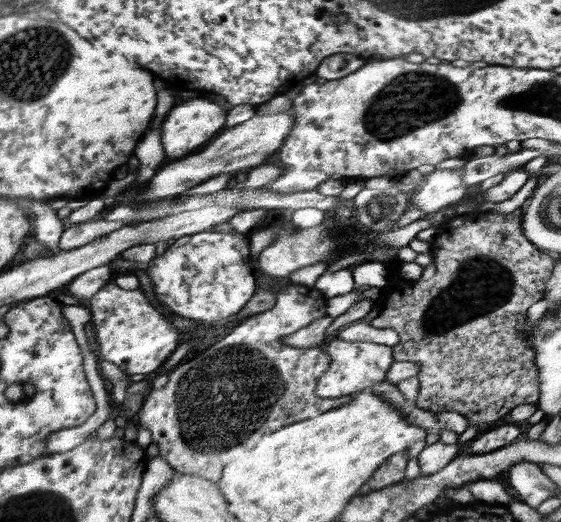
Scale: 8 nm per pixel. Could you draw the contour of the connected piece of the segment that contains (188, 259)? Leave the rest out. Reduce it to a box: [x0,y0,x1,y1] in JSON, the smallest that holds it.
[146,231,257,326]

